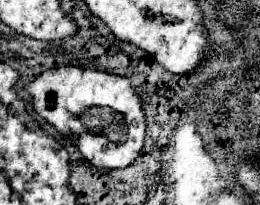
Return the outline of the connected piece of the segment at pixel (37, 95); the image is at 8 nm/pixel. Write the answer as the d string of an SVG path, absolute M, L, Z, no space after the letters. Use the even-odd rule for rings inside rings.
M60 66L46 70L38 74L30 84L24 86L24 90L32 96L32 106L38 116L42 116L56 132L72 140L74 146L78 146L80 154L94 164L96 168L126 168L134 162L134 158L140 154L144 146L144 136L146 136L146 124L144 124L144 114L140 106L140 96L134 90L134 86L116 74L100 72L100 70L88 70L88 68L76 68L76 66ZM90 106L108 106L120 114L124 114L126 120L126 142L116 144L108 140L106 136L90 132L78 116L82 114L84 108Z

